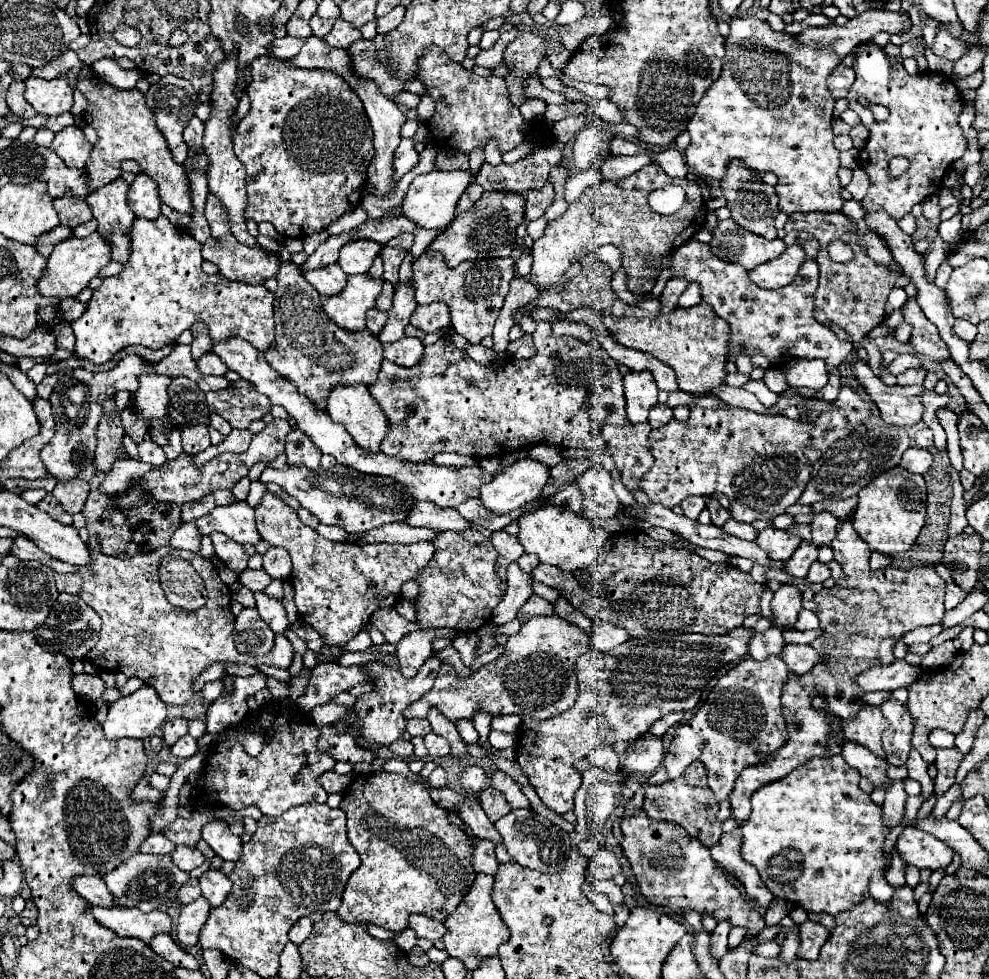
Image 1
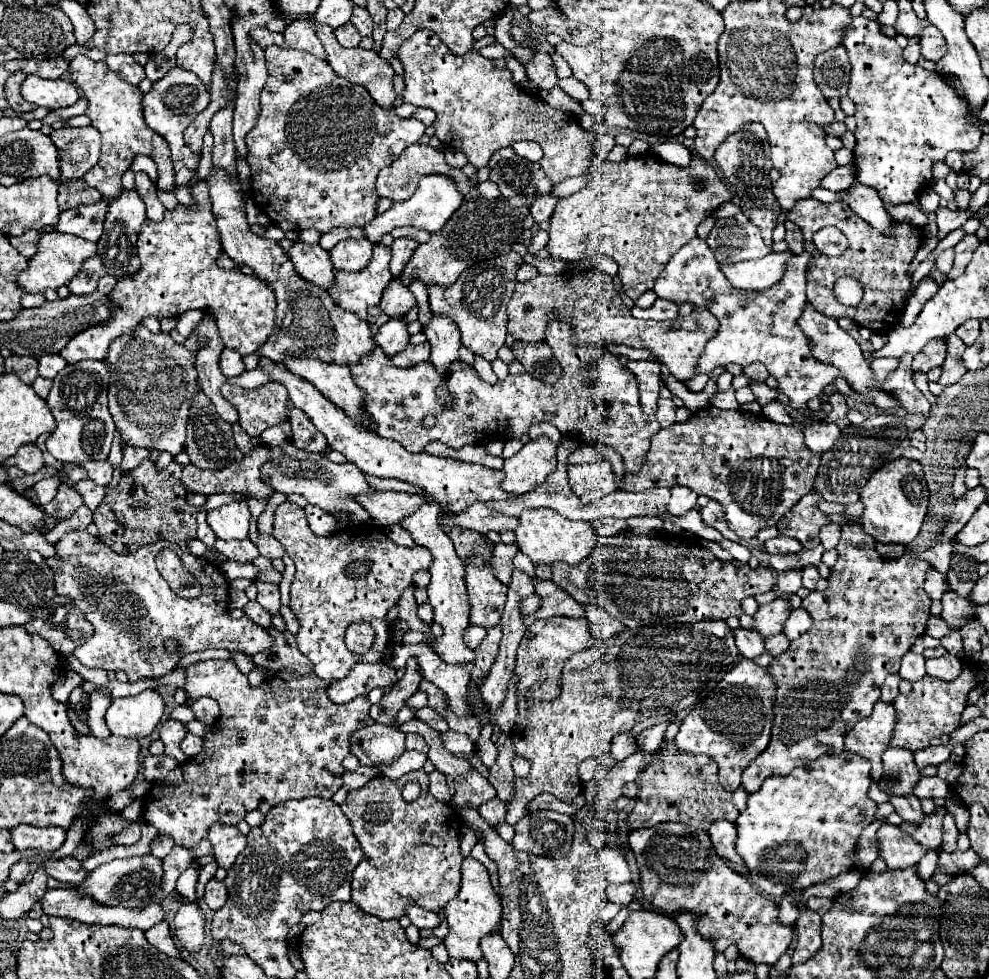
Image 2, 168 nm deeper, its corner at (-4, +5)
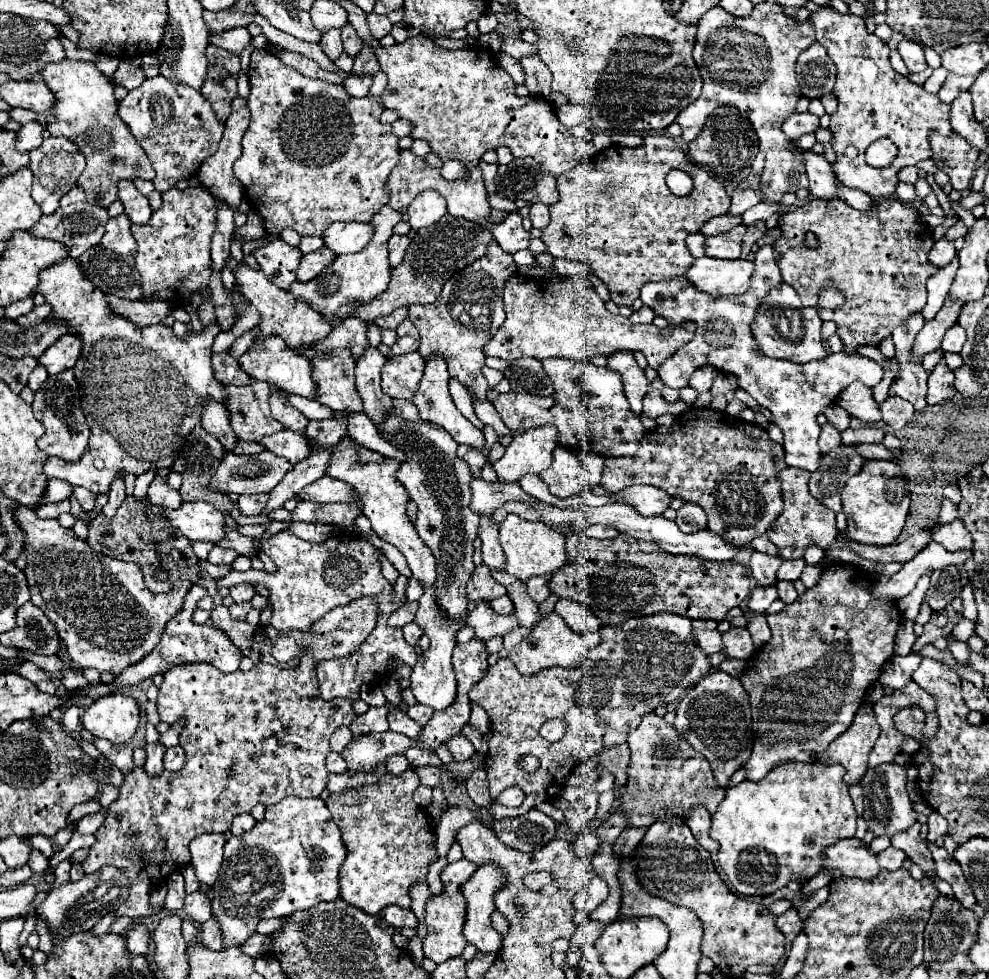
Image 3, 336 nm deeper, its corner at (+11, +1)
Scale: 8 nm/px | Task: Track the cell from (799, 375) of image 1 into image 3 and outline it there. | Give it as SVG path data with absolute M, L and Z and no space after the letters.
M852 383L848 385L836 399L836 403L846 409L850 415L862 419L862 421L880 421L882 413L872 397L872 389L864 387L864 383Z

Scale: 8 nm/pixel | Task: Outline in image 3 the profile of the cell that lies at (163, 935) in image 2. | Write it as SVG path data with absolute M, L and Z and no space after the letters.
M136 923L132 929L128 929L126 933L128 939L128 949L134 955L148 955L148 947L150 947L150 933L144 925Z

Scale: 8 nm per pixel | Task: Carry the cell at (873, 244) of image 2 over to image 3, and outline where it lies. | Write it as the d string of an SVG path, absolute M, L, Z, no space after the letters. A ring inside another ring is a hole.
M810 199L800 205L788 207L788 211L782 215L780 225L782 237L772 245L778 265L782 269L782 277L788 285L796 289L796 293L802 299L804 307L818 309L818 315L822 321L834 321L838 327L838 335L844 341L846 351L856 351L858 345L878 345L886 337L890 337L892 329L904 321L910 313L922 311L926 303L926 279L934 275L938 269L928 261L928 251L932 249L934 241L930 229L920 219L920 213L914 205L902 203L898 199L882 199L878 201L878 207L874 211L856 211L844 201L818 201ZM808 231L814 231L818 237L818 247L810 249L804 245L804 235ZM832 279L840 291L846 295L844 307L830 311L818 307L818 289Z

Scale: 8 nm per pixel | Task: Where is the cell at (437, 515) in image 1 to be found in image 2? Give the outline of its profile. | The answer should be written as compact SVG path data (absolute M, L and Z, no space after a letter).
M371 489L365 495L357 495L355 501L369 511L377 527L389 527L389 525L401 523L407 515L411 515L411 511L415 511L415 507L419 507L427 499L411 493Z

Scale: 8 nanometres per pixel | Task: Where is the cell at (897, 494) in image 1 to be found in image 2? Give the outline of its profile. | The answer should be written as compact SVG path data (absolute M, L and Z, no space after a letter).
M901 457L883 465L861 489L861 503L865 507L861 517L863 531L867 535L871 535L877 543L911 543L919 535L929 503L929 491L919 461Z

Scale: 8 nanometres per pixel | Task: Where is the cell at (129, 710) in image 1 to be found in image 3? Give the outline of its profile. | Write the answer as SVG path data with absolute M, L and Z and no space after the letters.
M112 693L96 699L82 715L82 725L94 737L108 739L114 745L130 741L138 729L138 701L122 693Z

